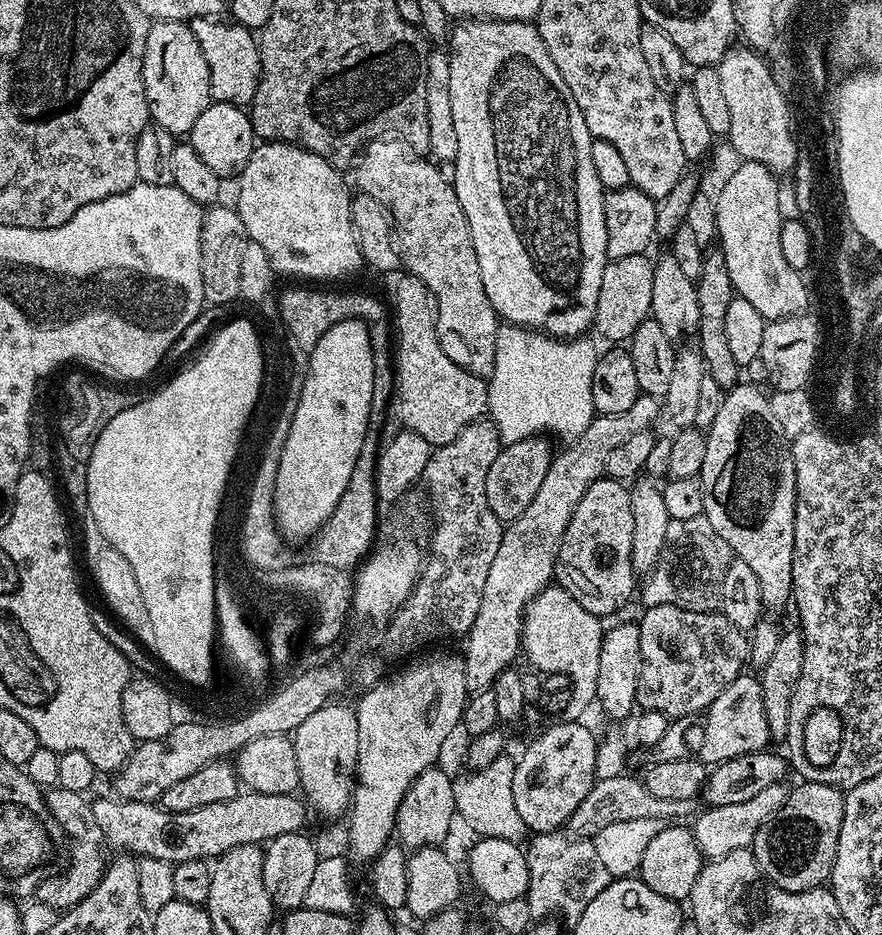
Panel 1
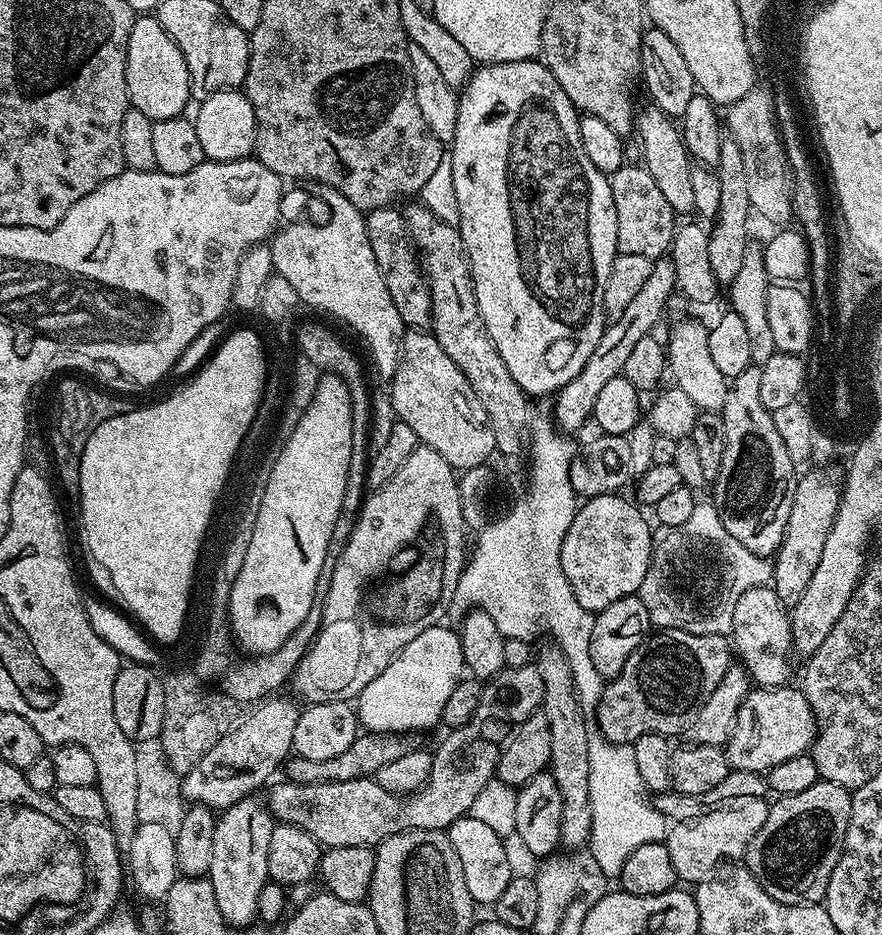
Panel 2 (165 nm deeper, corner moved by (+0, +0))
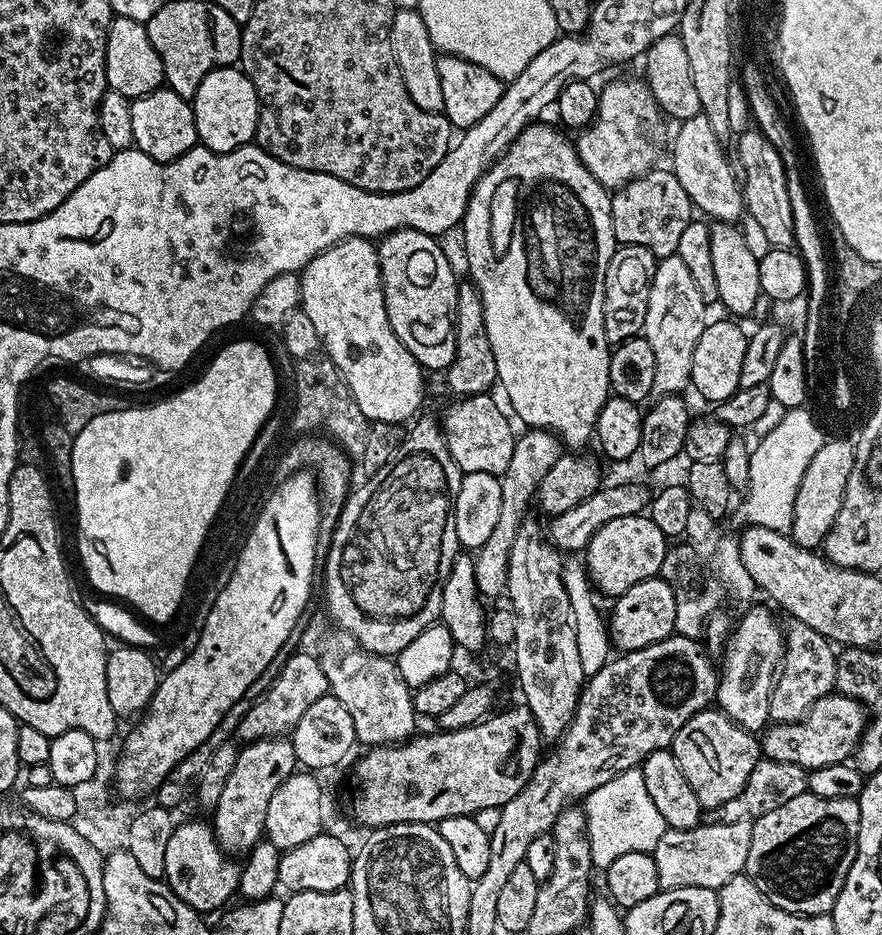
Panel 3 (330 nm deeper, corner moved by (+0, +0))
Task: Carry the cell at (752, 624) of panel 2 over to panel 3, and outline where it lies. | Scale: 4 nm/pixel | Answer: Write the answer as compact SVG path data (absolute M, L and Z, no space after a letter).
M792 620L789 625L784 628L784 656L780 659L770 698L768 718L777 724L793 724L801 720L818 698L829 695L836 686L838 652L832 641L797 620Z

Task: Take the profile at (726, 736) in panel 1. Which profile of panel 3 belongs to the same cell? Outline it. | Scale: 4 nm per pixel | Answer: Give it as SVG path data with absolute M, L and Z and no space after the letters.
M829 694L818 698L801 720L793 724L773 723L763 733L762 752L767 759L794 762L806 770L843 764L859 746L865 723L864 705L849 696Z

